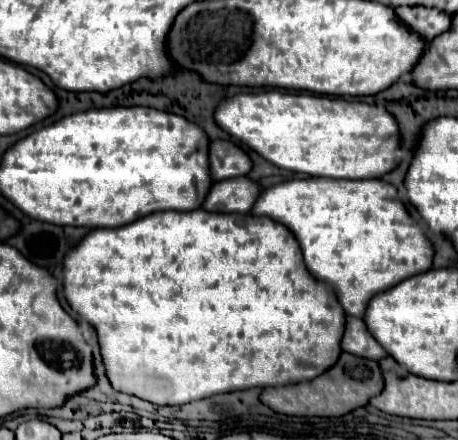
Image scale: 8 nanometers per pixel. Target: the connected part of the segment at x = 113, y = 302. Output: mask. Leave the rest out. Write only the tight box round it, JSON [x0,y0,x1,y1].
[63,208,345,406]

